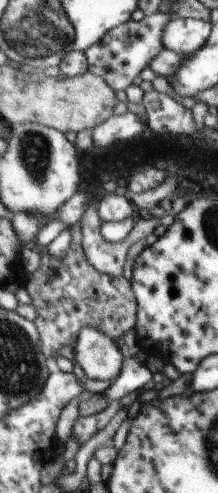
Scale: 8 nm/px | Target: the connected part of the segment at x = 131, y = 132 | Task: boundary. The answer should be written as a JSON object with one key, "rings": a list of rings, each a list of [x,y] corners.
{"rings":[[[129,110],[121,115],[114,115],[94,129],[97,146],[106,148],[116,140],[128,140],[140,136],[149,126],[149,120]]]}

